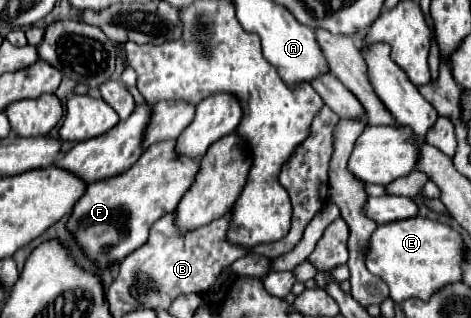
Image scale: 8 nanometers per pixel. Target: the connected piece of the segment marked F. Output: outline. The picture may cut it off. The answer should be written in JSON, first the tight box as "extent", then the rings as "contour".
{"extent":[68,139,200,267],"contour":[[[176,139],[152,143],[128,171],[88,185],[84,197],[70,215],[68,229],[98,267],[122,261],[124,255],[148,241],[152,223],[176,209],[182,195],[194,183],[198,169],[200,163],[196,159],[176,151]]]}

